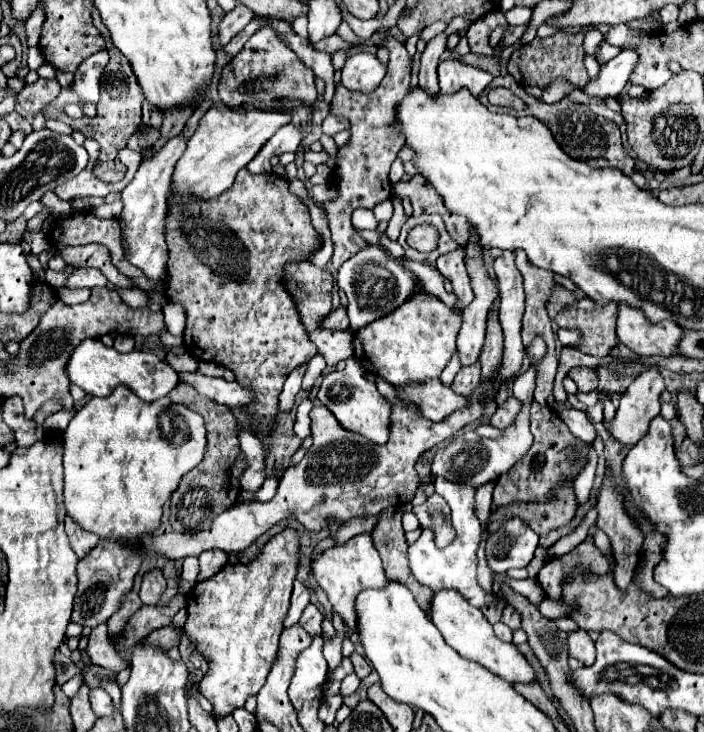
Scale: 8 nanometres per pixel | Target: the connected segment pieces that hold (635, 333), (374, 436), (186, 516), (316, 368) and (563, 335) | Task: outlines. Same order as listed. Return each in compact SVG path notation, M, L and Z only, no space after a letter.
M619 304L617 336L637 356L671 358L679 356L675 348L679 348L679 340L683 338L683 328L679 328L675 322L669 320L659 324L649 324L641 310L631 308L627 304Z
M351 358L347 360L347 370L343 372L331 372L323 378L321 388L319 388L319 400L333 412L333 416L339 420L339 424L351 432L357 432L371 440L373 444L387 444L389 440L389 418L391 418L391 408L393 404L383 398L375 386L375 382L365 380L361 364Z
M179 384L177 388L173 388L169 398L171 398L171 402L183 404L183 406L199 412L203 416L205 428L207 428L207 448L205 448L203 462L181 478L179 488L171 496L171 516L169 516L173 530L199 532L199 530L209 528L211 522L215 520L215 516L219 516L223 510L237 504L237 500L239 500L239 494L241 494L239 476L245 470L245 458L243 458L239 440L237 440L239 422L231 414L231 408L221 406L221 404L197 394L189 384Z
M317 354L317 356L307 364L307 372L305 372L305 376L303 376L303 390L305 390L305 392L311 392L315 380L323 374L323 370L325 370L325 360L321 358L321 354Z
M559 328L557 330L557 338L563 346L571 346L575 342L579 342L579 332L577 330L565 330L565 328Z

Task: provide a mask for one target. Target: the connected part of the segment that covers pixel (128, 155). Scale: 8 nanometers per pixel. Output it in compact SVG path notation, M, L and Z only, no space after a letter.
M123 148L123 150L119 152L119 158L121 158L121 162L123 162L125 166L129 166L125 178L133 178L135 172L137 172L137 168L139 168L139 164L141 164L141 152L137 152L137 150L129 150L129 148Z

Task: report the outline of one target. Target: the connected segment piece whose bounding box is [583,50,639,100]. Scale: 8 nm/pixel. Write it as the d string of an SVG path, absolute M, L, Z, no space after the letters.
M621 50L619 56L609 60L605 66L601 66L595 80L589 80L589 84L583 88L583 92L595 98L617 98L621 90L625 88L629 74L633 72L639 56L633 50Z

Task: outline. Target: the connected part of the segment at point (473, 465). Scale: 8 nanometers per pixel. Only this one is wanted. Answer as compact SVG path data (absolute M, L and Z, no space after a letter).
M531 366L525 374L519 374L513 382L513 396L519 402L523 402L513 424L505 428L499 434L499 438L481 438L473 430L453 436L455 438L453 444L437 450L431 462L433 476L443 476L447 480L455 480L455 484L471 484L473 488L479 488L487 482L495 482L501 474L507 474L507 470L511 470L533 444L533 436L529 432L529 410L533 400L533 388L535 388L535 368Z

